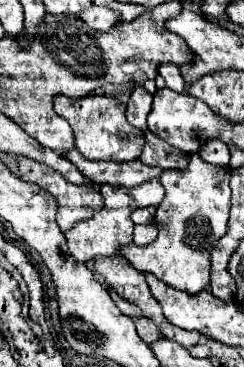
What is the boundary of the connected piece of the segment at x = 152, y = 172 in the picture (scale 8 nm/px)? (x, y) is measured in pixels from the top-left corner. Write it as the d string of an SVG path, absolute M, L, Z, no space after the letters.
M75 149L65 155L85 177L89 177L93 183L107 183L117 187L137 187L145 181L159 179L163 169L143 165L141 161L129 161L129 163L115 163L115 161L85 161L81 153Z

